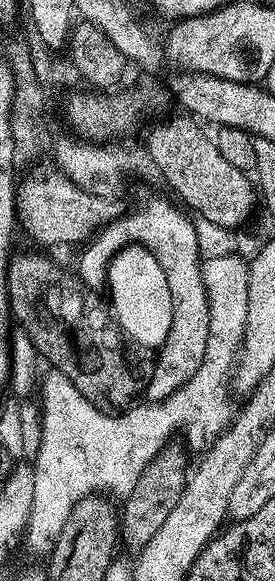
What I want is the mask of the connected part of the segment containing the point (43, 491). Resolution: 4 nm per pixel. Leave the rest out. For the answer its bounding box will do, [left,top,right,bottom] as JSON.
[24,253,250,553]

